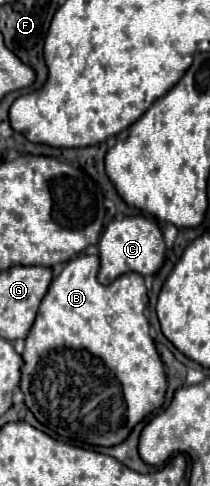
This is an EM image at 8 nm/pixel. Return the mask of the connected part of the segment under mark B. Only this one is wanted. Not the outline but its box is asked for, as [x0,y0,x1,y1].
[20,255,166,447]

